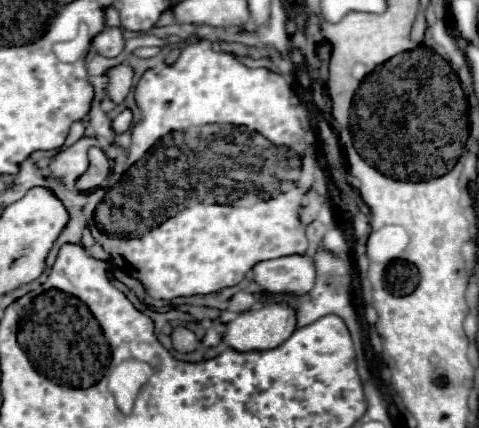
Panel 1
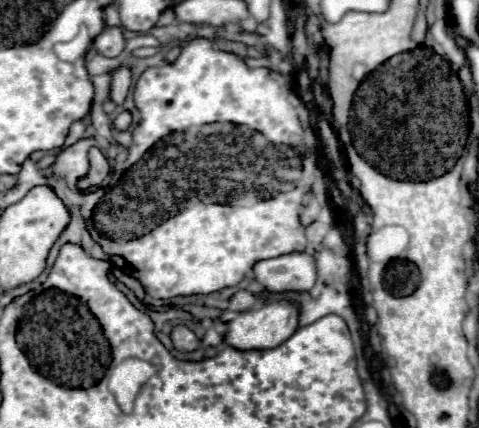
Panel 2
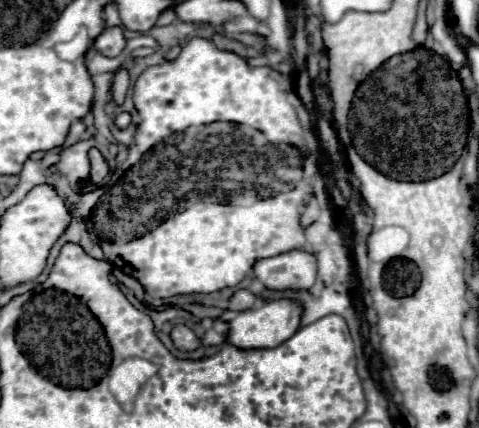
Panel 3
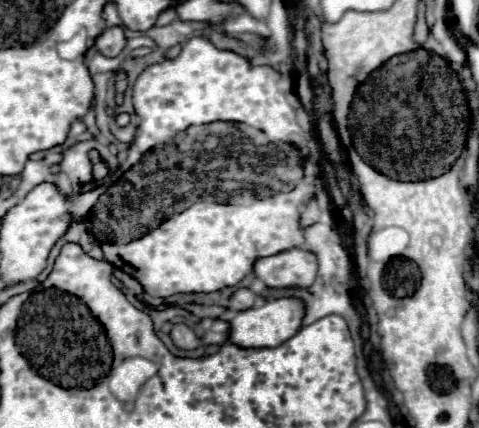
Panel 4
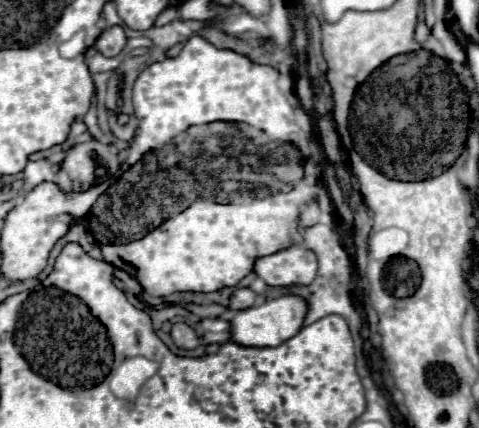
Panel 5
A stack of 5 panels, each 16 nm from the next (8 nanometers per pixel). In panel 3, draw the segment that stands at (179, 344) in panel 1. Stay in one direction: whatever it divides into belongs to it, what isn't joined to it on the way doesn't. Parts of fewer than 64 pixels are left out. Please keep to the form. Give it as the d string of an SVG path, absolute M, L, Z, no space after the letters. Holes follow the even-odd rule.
M184 324L174 326L170 336L172 336L174 346L176 346L178 350L182 350L182 352L190 352L190 350L196 350L196 348L200 346L200 340L196 338L196 334L194 334L188 326L184 326Z

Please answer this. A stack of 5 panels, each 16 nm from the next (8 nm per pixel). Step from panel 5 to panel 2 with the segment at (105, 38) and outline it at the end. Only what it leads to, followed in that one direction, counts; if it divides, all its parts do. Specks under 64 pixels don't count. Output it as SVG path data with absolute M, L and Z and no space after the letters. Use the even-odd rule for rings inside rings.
M104 28L92 42L92 48L108 58L118 56L124 50L124 36L120 28Z

